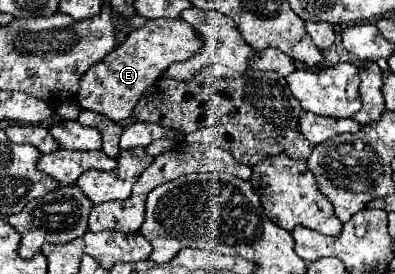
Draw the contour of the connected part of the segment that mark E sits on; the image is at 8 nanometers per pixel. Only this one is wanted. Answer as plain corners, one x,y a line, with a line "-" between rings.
157,18
149,20
147,26
133,30
121,46
117,46
111,54
107,54
101,62
93,64
83,78
79,80
77,102
81,108
95,110
99,114
109,116
119,122
131,116
133,106
139,102
143,92
153,86
159,78
161,70
165,70
173,62
181,62
191,58
201,48
201,36
179,18

